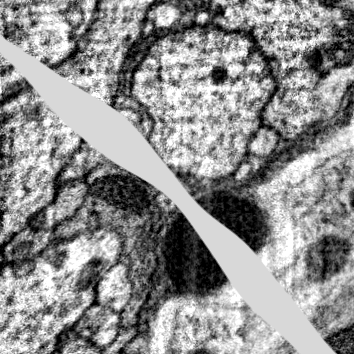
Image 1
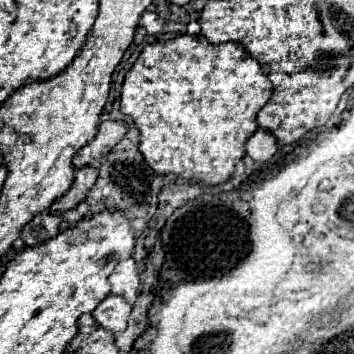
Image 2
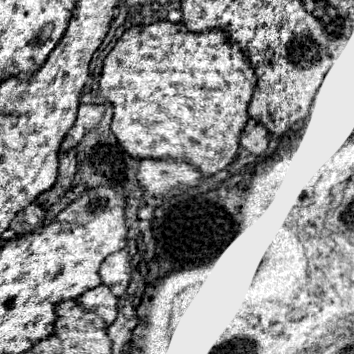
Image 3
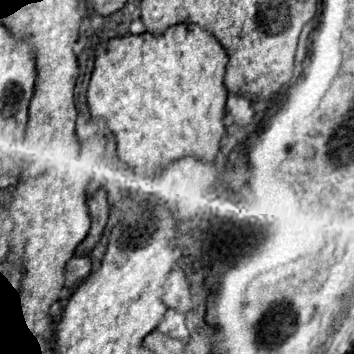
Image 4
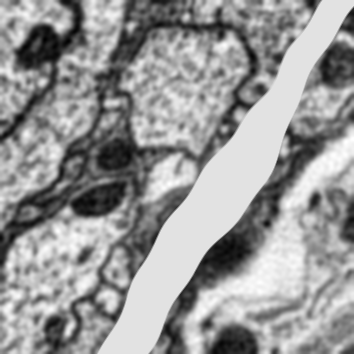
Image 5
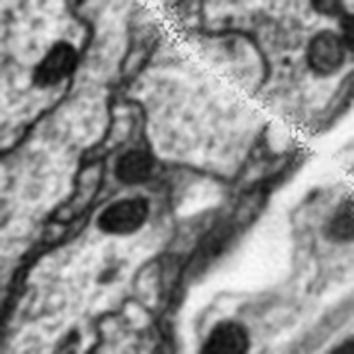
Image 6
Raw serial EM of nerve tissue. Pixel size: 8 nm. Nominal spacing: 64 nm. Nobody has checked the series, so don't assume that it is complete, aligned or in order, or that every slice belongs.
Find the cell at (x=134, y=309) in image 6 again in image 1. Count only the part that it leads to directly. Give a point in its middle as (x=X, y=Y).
(x=100, y=325)

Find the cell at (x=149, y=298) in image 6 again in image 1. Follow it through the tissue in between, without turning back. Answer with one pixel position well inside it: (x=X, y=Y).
(x=114, y=290)

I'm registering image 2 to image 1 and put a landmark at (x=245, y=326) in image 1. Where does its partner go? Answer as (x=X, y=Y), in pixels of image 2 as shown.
(x=259, y=312)

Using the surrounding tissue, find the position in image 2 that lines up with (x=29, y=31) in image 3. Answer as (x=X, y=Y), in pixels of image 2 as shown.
(x=48, y=42)

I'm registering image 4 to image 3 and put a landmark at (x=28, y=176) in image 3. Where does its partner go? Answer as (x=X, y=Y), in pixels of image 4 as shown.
(x=62, y=232)

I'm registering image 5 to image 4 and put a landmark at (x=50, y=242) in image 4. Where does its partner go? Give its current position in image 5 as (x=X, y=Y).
(x=17, y=183)

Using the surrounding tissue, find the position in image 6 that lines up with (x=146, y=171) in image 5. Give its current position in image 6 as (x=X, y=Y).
(x=170, y=190)

